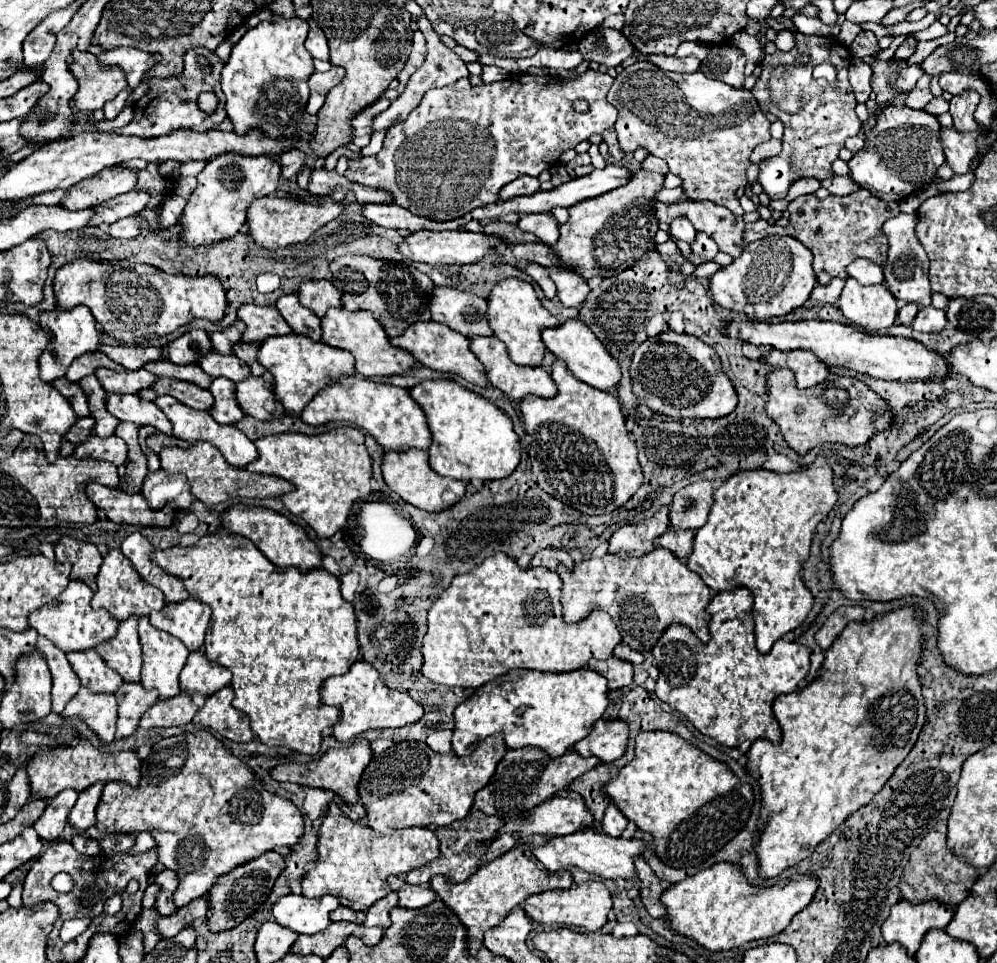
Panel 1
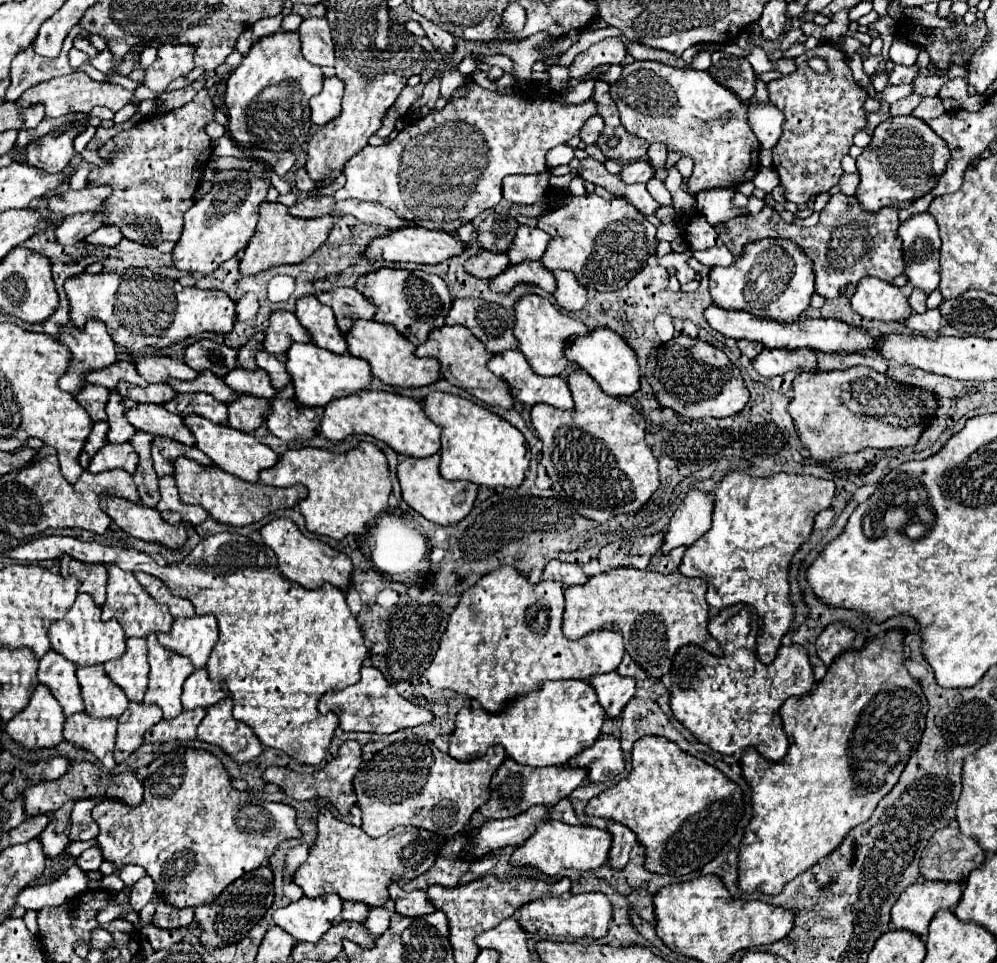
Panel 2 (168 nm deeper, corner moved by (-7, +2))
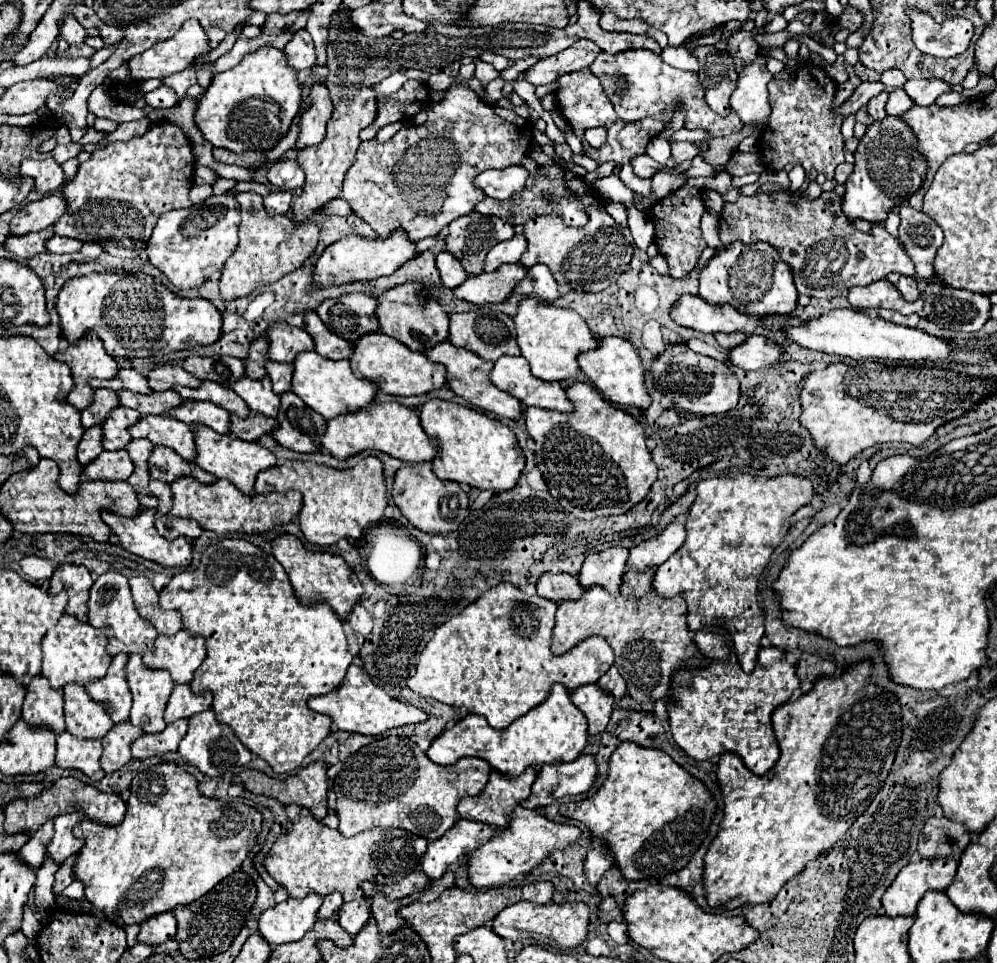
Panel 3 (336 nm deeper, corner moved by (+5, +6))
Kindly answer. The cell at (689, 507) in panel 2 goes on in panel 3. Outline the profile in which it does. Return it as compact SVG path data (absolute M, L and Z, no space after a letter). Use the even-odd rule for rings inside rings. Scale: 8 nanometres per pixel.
M674 521L668 525L658 537L652 537L634 549L630 549L630 557L626 561L626 569L632 571L648 571L664 561L668 561L684 543L686 529L682 521Z

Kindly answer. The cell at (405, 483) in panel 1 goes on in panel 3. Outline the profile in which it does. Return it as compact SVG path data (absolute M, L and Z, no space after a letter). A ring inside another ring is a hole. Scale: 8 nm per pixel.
M430 463L406 465L396 473L392 499L398 505L400 513L424 533L450 533L460 527L468 515L468 495L460 489L458 483L442 481L434 477Z

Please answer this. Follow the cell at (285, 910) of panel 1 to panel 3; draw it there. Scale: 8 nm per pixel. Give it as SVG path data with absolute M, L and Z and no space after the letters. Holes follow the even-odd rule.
M306 895L304 899L286 899L272 909L266 909L258 919L258 933L270 947L294 943L316 923L316 913L322 905L322 895Z

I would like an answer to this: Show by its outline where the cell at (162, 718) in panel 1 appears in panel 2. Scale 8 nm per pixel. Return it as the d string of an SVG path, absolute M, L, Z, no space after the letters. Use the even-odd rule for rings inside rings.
M202 707L184 709L178 717L162 719L160 723L156 723L152 729L148 729L148 733L144 737L152 743L164 743L164 741L170 741L170 739L182 739L182 741L194 739L196 727L204 719L204 715L206 715L206 709L202 709Z

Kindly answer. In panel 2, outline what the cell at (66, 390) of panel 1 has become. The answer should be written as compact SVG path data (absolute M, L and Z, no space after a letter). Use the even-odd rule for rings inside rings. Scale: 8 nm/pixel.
M84 385L80 393L76 393L76 401L86 409L92 421L104 421L104 405L108 401L108 389L100 385Z

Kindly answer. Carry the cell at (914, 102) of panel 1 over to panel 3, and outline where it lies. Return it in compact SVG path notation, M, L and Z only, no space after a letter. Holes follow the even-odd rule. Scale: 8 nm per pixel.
M880 93L880 95L874 95L874 97L868 101L866 109L868 109L868 115L870 115L874 121L882 121L882 119L886 117L886 109L884 109L886 99L888 99L888 93Z

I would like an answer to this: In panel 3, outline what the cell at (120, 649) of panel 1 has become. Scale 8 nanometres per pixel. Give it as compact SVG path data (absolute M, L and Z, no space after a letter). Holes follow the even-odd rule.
M124 653L116 655L116 659L112 659L112 663L108 667L106 677L88 685L88 689L86 689L92 701L106 707L106 713L110 715L114 725L128 721L128 713L130 713L130 705L132 705L132 695L130 695L128 683L124 681L126 661L128 661L128 657L124 657Z

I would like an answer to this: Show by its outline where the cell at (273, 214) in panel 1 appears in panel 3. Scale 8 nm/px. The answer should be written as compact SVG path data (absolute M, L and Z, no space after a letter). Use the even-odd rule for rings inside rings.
M236 193L236 201L242 209L242 225L240 225L240 241L236 251L224 263L220 275L220 297L224 303L230 303L240 297L250 297L250 293L262 285L276 283L284 275L292 273L314 253L318 245L318 227L312 221L300 225L300 229L292 229L292 219L286 215L270 217L264 211L262 197L258 193Z

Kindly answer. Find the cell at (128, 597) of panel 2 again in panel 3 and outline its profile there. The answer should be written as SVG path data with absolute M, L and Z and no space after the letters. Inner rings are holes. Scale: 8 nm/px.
M108 571L94 581L90 589L90 601L88 601L88 623L96 629L102 629L102 633L106 635L108 639L106 653L110 657L116 657L118 653L132 655L132 653L152 651L156 629L148 629L148 623L142 617L138 617L130 595L128 579L118 571Z

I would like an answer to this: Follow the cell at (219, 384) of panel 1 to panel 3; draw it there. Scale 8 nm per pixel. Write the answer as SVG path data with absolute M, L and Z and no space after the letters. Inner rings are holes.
M252 413L252 417L248 419L232 417L230 433L242 441L258 441L262 435L272 433L276 425L278 425L276 419L268 419L268 417L260 417L260 413Z

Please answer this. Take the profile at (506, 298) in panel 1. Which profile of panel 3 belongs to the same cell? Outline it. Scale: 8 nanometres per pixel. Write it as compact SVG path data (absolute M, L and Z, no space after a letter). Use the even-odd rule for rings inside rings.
M524 299L514 323L522 357L530 363L532 375L542 381L566 381L574 377L580 371L578 355L598 347L598 339L588 331L586 321L576 311L560 309L540 299Z

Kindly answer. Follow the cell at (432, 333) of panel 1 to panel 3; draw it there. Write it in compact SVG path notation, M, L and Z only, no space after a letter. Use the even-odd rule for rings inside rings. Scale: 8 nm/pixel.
M440 343L440 345L432 347L426 355L428 355L430 361L442 363L446 367L446 371L448 371L448 387L458 397L464 397L468 403L476 405L478 409L490 411L490 413L494 413L498 417L506 417L506 419L514 419L514 421L520 419L520 415L522 415L522 403L516 397L512 397L510 393L496 389L496 385L490 379L490 369L494 367L494 363L480 361L480 357L476 357L474 353L468 353L466 349L456 349L450 343Z

